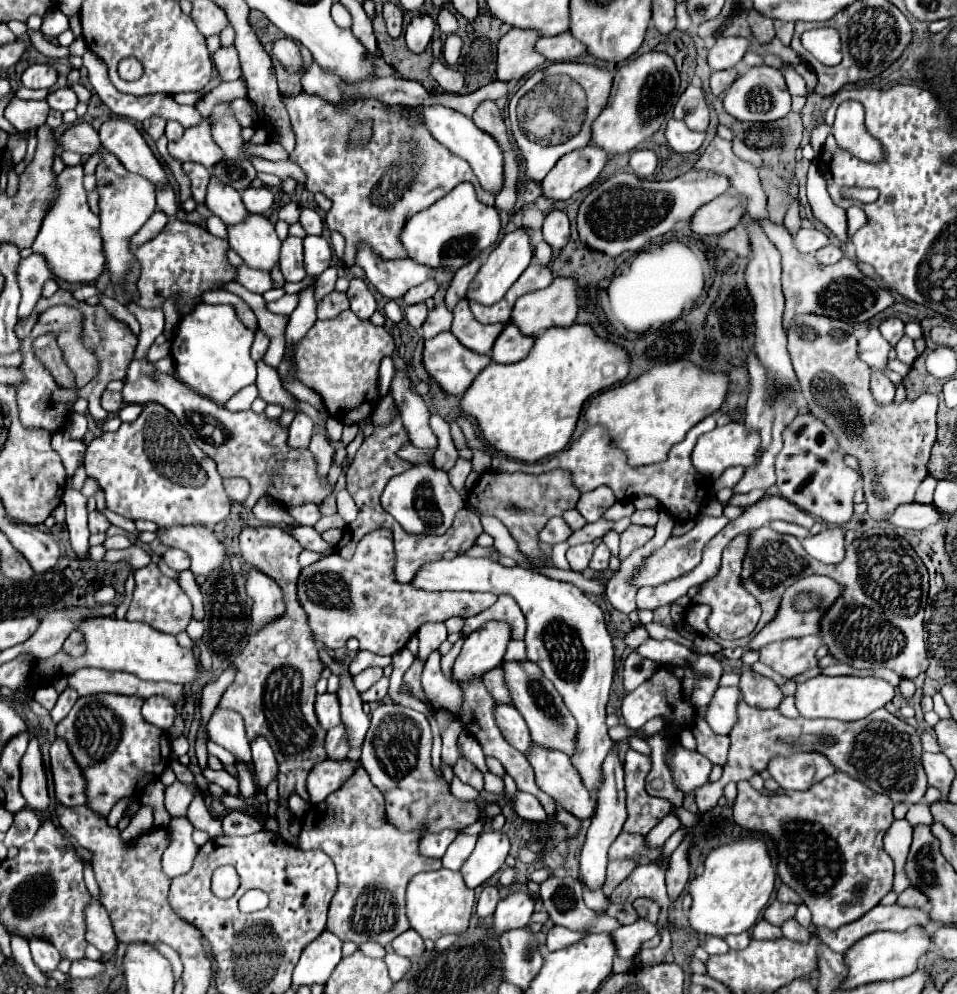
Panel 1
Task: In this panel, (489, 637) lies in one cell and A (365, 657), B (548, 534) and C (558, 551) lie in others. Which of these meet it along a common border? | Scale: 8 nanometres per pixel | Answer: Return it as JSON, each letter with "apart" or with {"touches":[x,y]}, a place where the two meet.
{"A":"apart","B":"apart","C":"apart"}

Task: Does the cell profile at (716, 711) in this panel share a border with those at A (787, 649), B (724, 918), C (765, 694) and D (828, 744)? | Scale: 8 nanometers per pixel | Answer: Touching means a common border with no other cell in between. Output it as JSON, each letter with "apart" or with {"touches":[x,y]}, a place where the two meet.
{"A":"apart","B":"apart","C":{"touches":[740,692]},"D":{"touches":[736,716]}}

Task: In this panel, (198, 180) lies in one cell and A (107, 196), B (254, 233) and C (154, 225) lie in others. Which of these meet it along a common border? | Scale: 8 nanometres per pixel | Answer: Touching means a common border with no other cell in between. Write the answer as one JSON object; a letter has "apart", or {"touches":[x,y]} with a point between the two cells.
{"A":"apart","B":"apart","C":"apart"}

